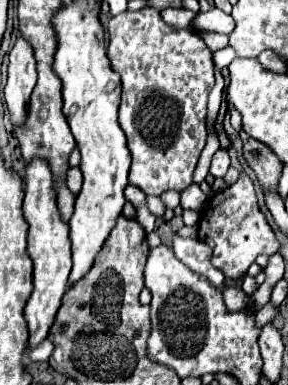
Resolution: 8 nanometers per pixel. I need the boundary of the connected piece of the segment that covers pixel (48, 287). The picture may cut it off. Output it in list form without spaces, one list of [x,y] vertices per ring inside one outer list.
[[[31,159],[25,167],[25,199],[23,199],[23,215],[29,223],[29,255],[33,259],[33,283],[35,291],[27,301],[25,319],[29,323],[29,347],[37,347],[45,337],[49,327],[53,325],[55,311],[61,305],[61,297],[67,287],[67,277],[71,271],[71,241],[69,227],[61,219],[57,203],[55,203],[55,187],[53,175],[47,159]]]

